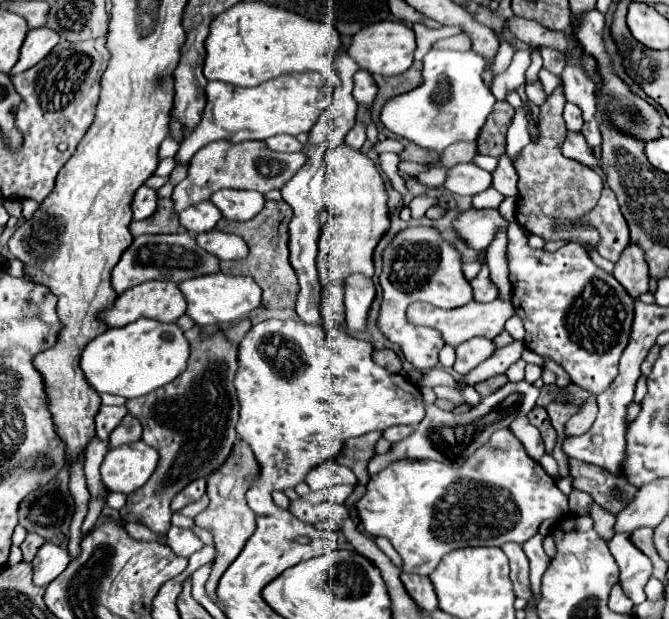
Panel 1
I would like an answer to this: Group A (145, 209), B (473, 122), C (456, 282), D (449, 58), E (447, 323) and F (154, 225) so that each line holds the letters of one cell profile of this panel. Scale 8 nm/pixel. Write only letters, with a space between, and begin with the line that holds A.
A
B D
C
E
F

